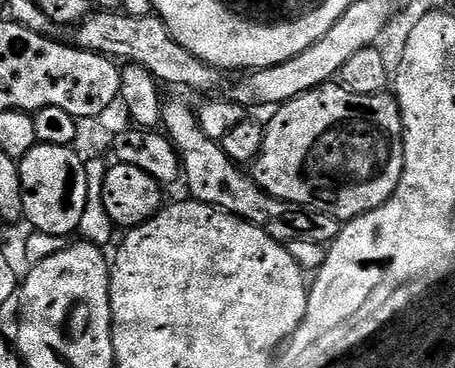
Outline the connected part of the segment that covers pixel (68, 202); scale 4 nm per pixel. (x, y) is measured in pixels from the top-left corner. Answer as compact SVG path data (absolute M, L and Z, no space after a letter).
M37 143L26 157L19 160L20 180L22 181L22 205L24 206L24 219L32 222L31 225L35 230L51 235L71 236L70 233L79 232L82 213L86 209L86 169L84 168L85 160L80 159L76 149L72 147L63 147L62 145L46 145Z

